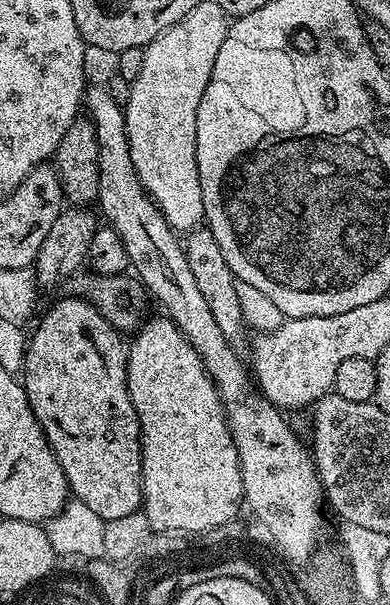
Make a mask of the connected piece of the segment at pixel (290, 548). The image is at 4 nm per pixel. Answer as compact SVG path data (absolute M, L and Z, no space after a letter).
M90 85L84 92L84 111L94 122L96 145L100 145L97 210L108 226L120 233L120 241L124 241L124 250L128 252L130 267L138 282L146 288L153 302L155 299L166 310L163 312L180 329L180 333L184 333L206 366L206 372L217 383L228 429L240 457L245 506L254 510L255 517L278 542L277 550L291 564L309 564L315 558L314 550L322 535L322 507L324 511L322 483L318 480L314 458L307 446L305 449L298 440L289 421L282 416L285 414L256 390L247 366L245 369L242 365L242 357L217 327L212 309L208 309L200 294L179 232L170 228L164 213L160 213L144 185L140 185L136 165L132 165L132 153L128 149L123 104L112 101L112 93L108 93L106 86Z

